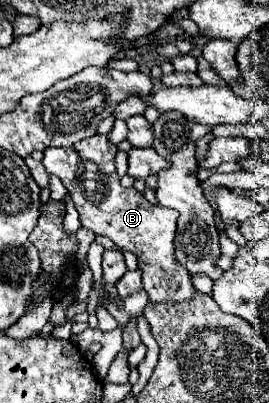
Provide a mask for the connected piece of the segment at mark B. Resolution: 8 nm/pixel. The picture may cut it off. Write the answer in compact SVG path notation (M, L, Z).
M96 133L70 147L48 147L44 151L42 165L48 173L54 173L62 179L80 213L80 223L86 229L106 235L124 251L138 255L138 267L144 271L144 289L148 291L150 301L180 303L194 299L198 291L192 285L192 275L174 257L176 211L152 205L134 187L122 187L114 167L116 153L118 149L112 145L108 135Z

